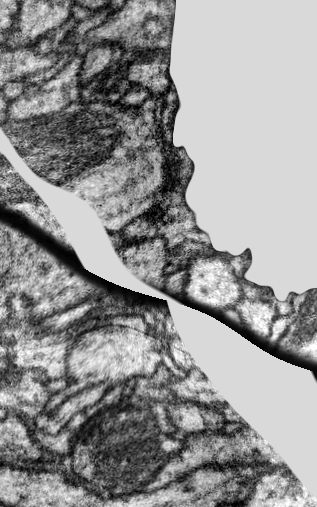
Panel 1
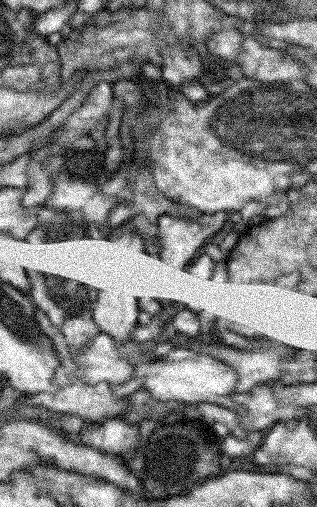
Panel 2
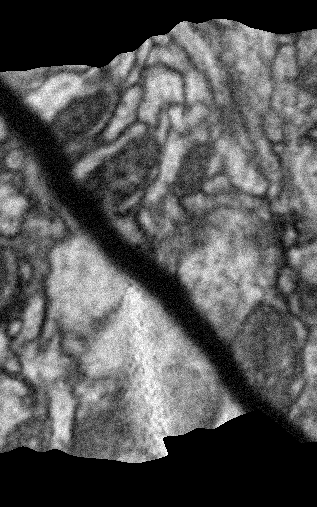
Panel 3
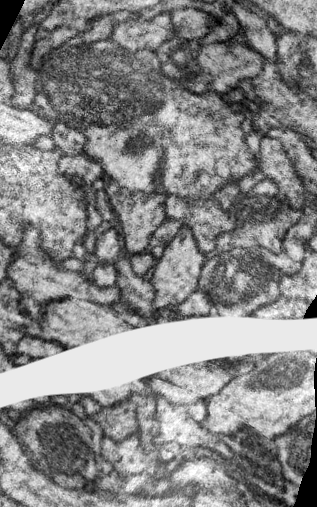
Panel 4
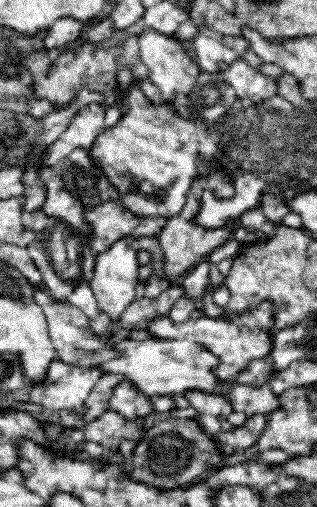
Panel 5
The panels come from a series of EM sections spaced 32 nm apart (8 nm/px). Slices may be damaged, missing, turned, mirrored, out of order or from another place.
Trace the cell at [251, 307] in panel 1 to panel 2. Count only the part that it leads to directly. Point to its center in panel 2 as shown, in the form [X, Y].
[77, 330]

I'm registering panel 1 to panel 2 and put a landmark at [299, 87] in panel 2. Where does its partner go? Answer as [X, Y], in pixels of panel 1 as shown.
[16, 123]

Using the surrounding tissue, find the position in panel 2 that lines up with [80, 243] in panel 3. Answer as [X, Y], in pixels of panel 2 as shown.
[148, 382]

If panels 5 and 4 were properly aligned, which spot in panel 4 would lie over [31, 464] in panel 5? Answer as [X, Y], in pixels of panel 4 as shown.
[183, 504]

